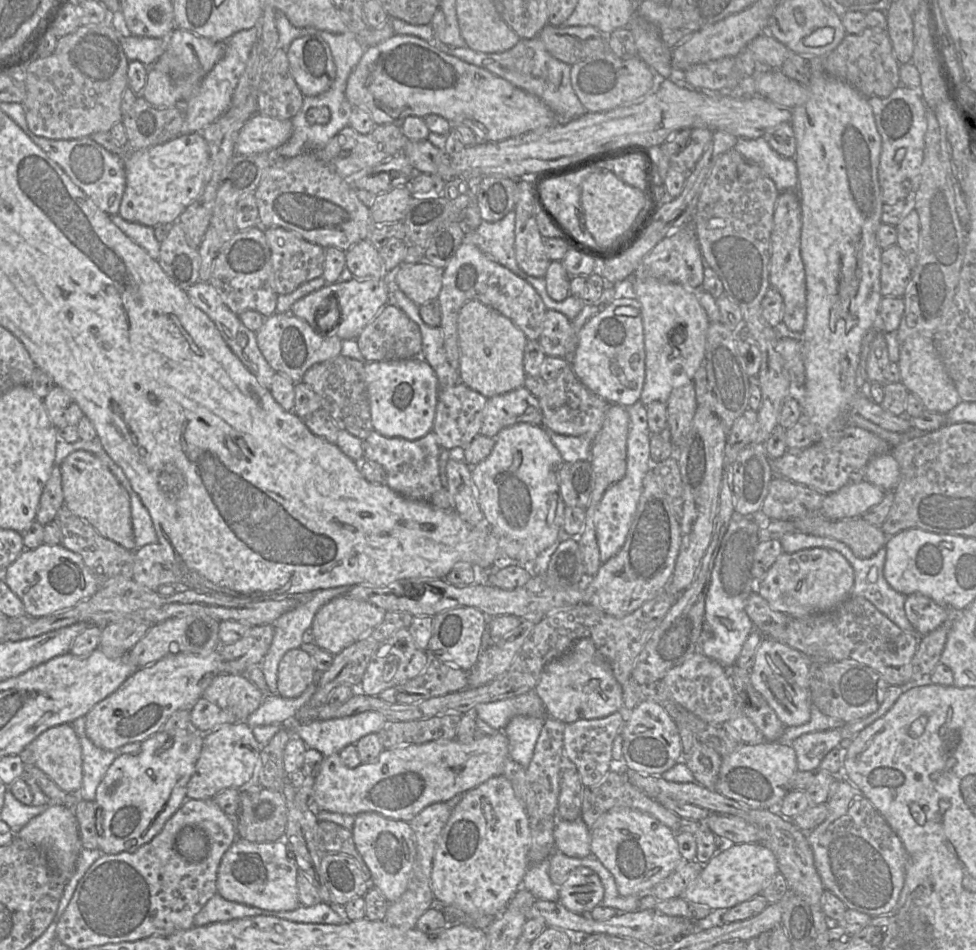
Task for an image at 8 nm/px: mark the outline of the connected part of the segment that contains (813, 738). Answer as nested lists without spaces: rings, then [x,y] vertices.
[[[889,685],[885,698],[876,712],[860,720],[847,722],[842,727],[803,734],[796,738],[792,747],[796,753],[798,771],[819,769],[822,759],[843,741],[852,740],[865,727],[884,716],[904,692],[903,687]]]

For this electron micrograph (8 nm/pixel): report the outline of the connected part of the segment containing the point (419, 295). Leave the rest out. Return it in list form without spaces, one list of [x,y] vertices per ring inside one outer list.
[[[426,260],[402,263],[392,275],[395,285],[416,305],[437,299],[442,288],[443,269]]]

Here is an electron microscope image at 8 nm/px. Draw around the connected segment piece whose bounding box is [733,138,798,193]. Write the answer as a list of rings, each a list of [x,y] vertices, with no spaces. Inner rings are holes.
[[[764,138],[754,140],[738,139],[733,148],[747,162],[758,165],[763,174],[770,178],[779,193],[798,193],[797,167],[794,159],[784,158],[775,152]]]

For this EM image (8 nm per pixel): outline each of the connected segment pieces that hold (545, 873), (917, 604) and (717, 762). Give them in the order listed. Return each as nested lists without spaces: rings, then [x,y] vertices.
[[[548,858],[532,864],[527,869],[522,887],[531,892],[536,899],[557,902],[559,890],[554,885],[549,876],[550,861]]]
[[[919,593],[906,596],[904,609],[918,636],[925,636],[937,630],[953,614],[943,605]]]
[[[697,742],[681,759],[692,772],[695,782],[714,789],[718,780],[722,757],[711,747]]]

